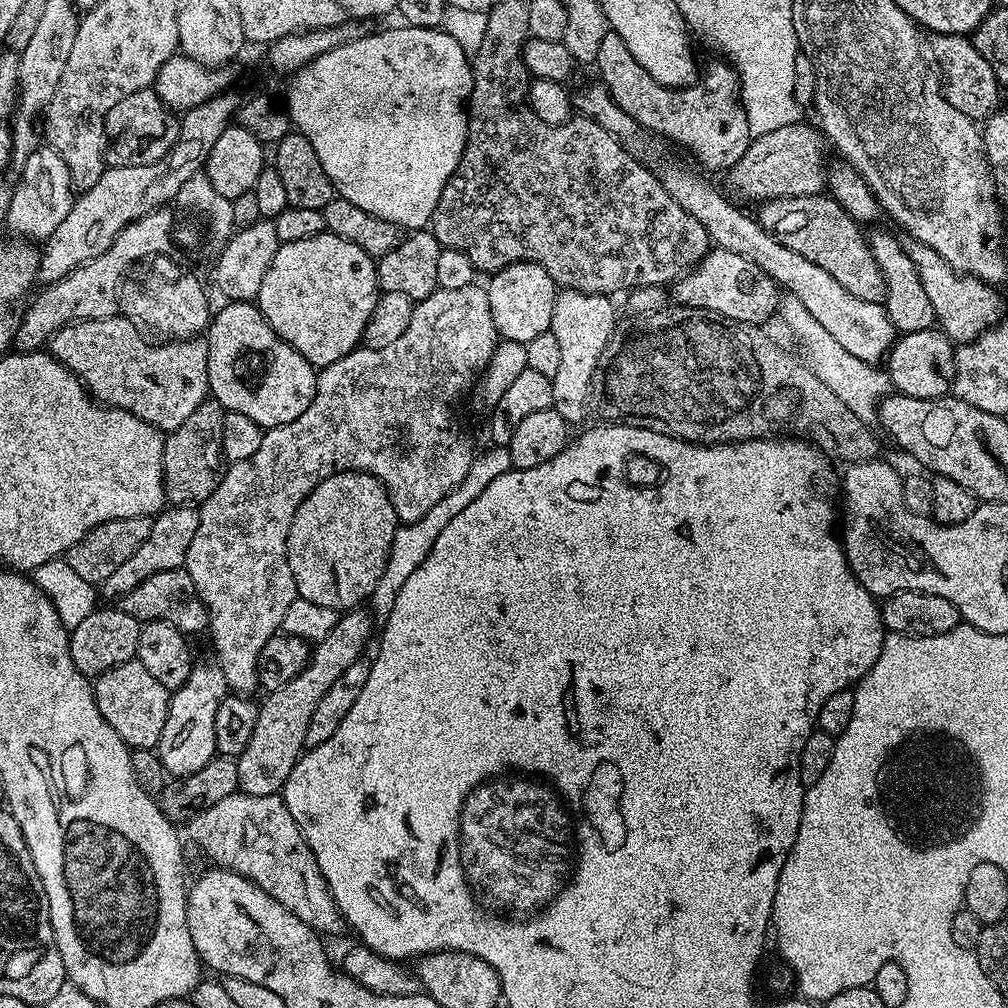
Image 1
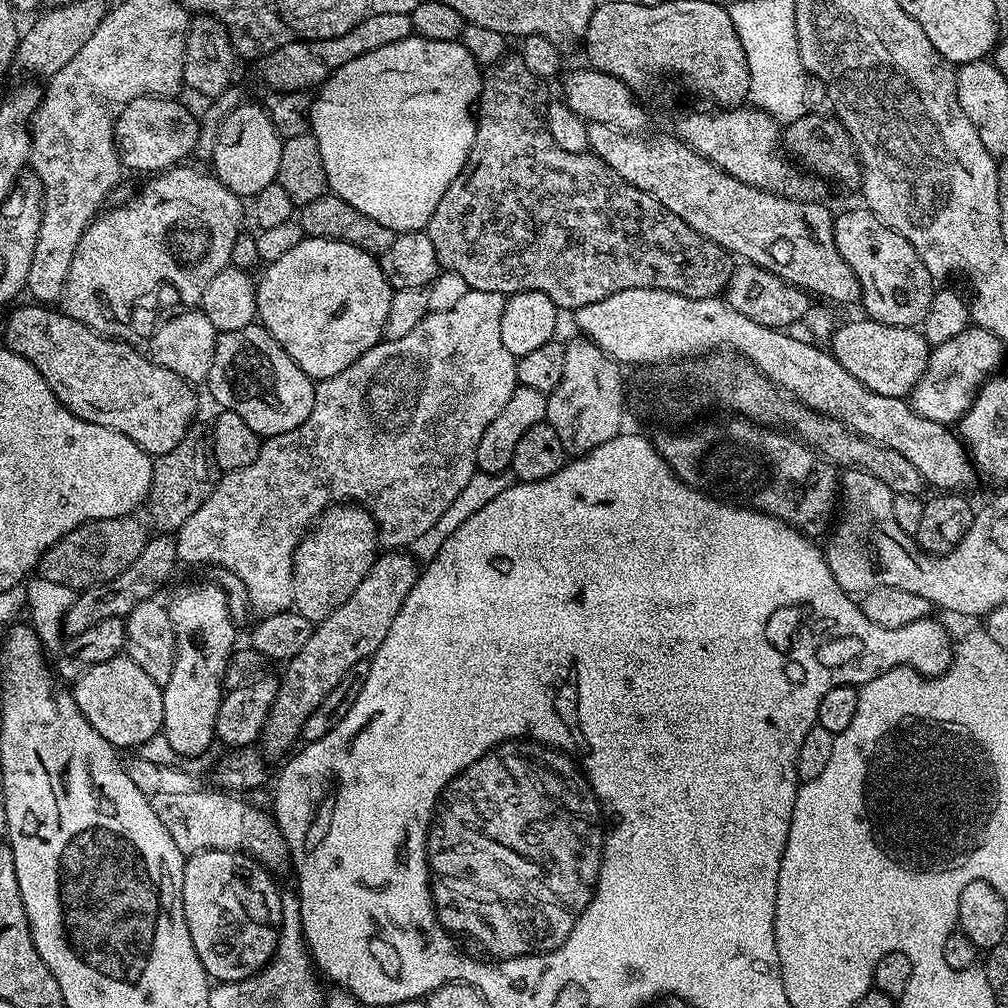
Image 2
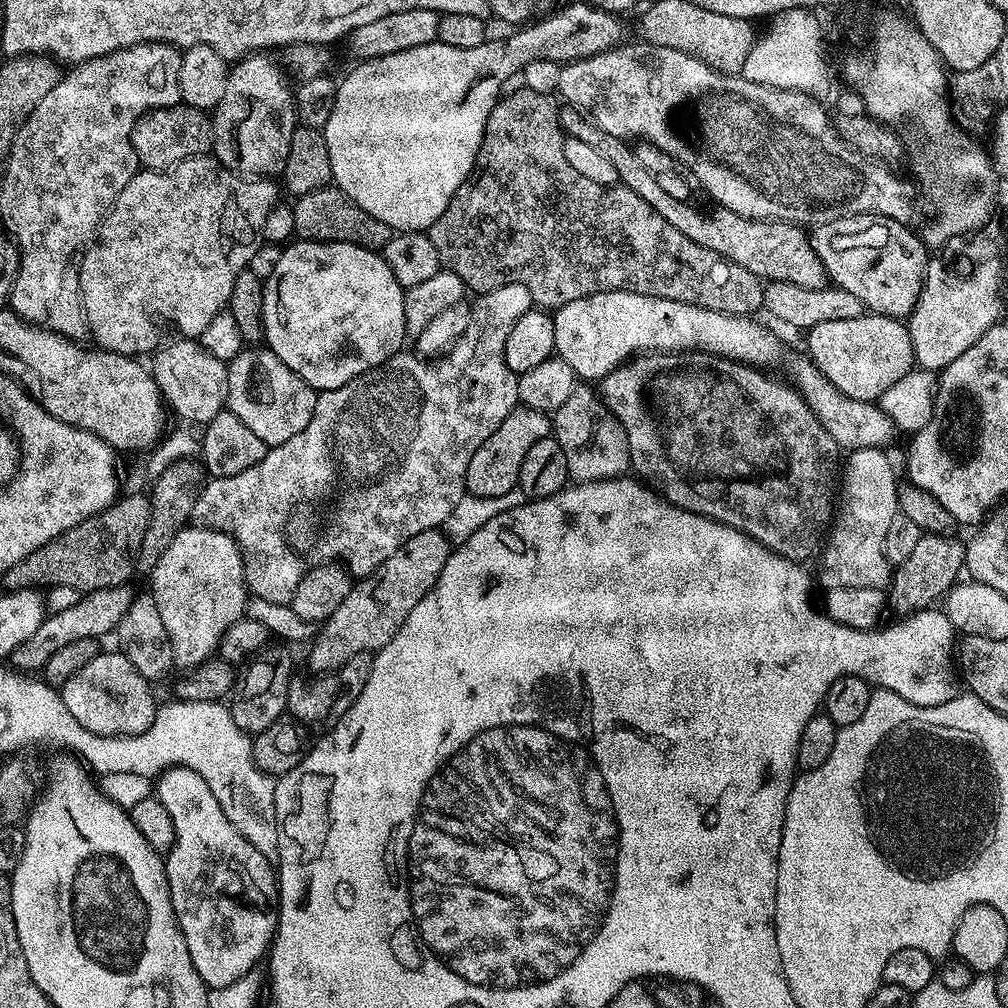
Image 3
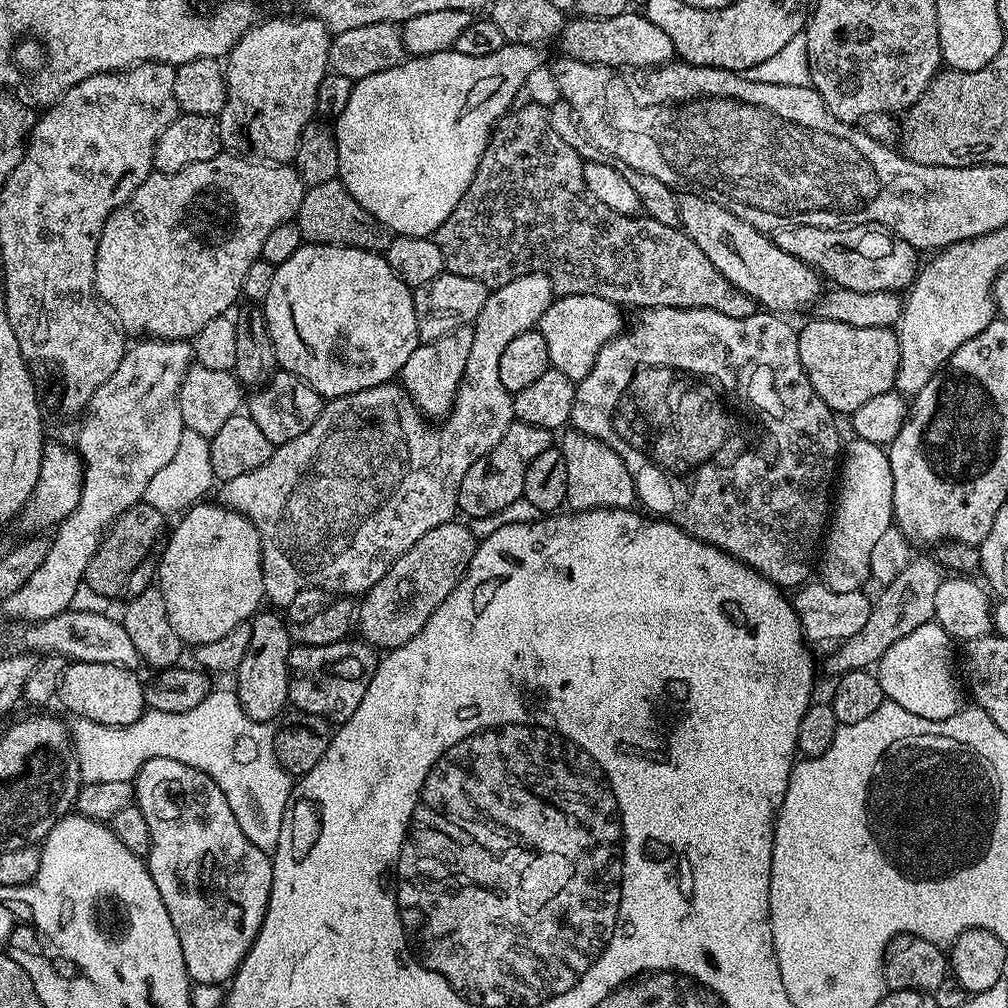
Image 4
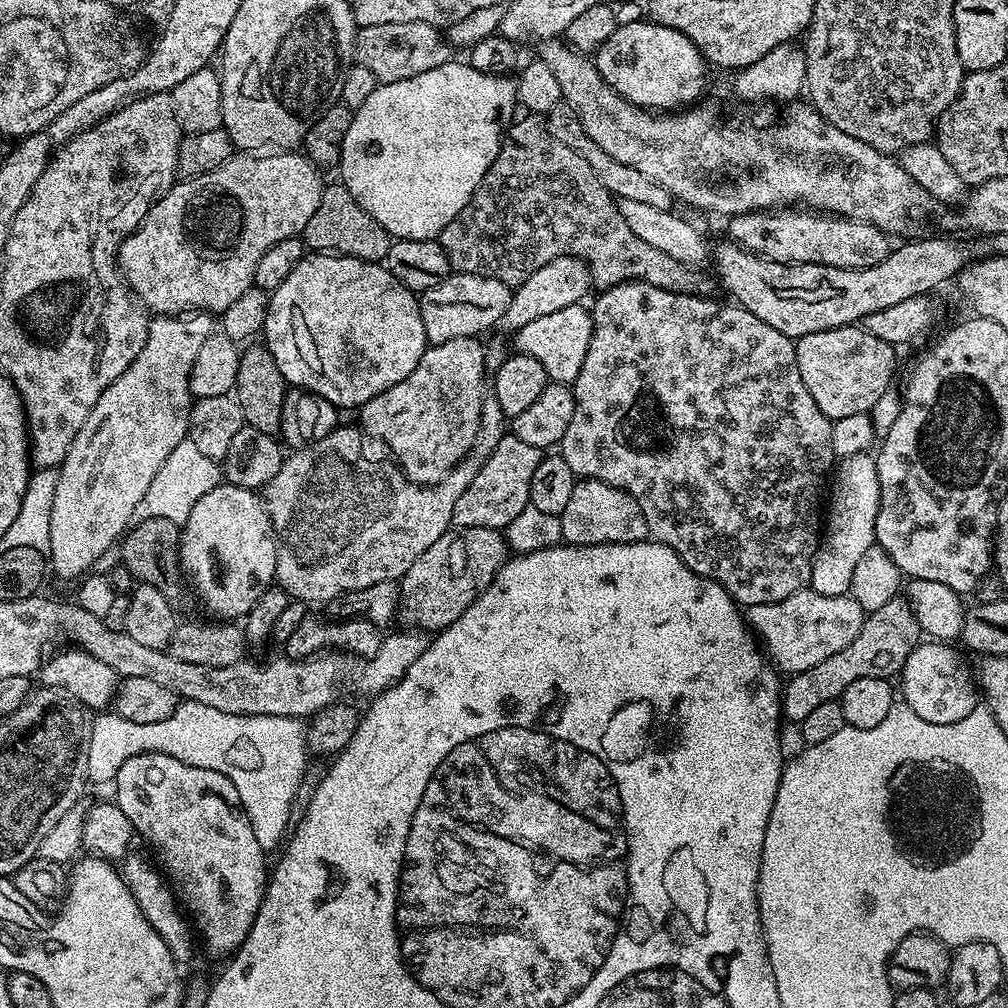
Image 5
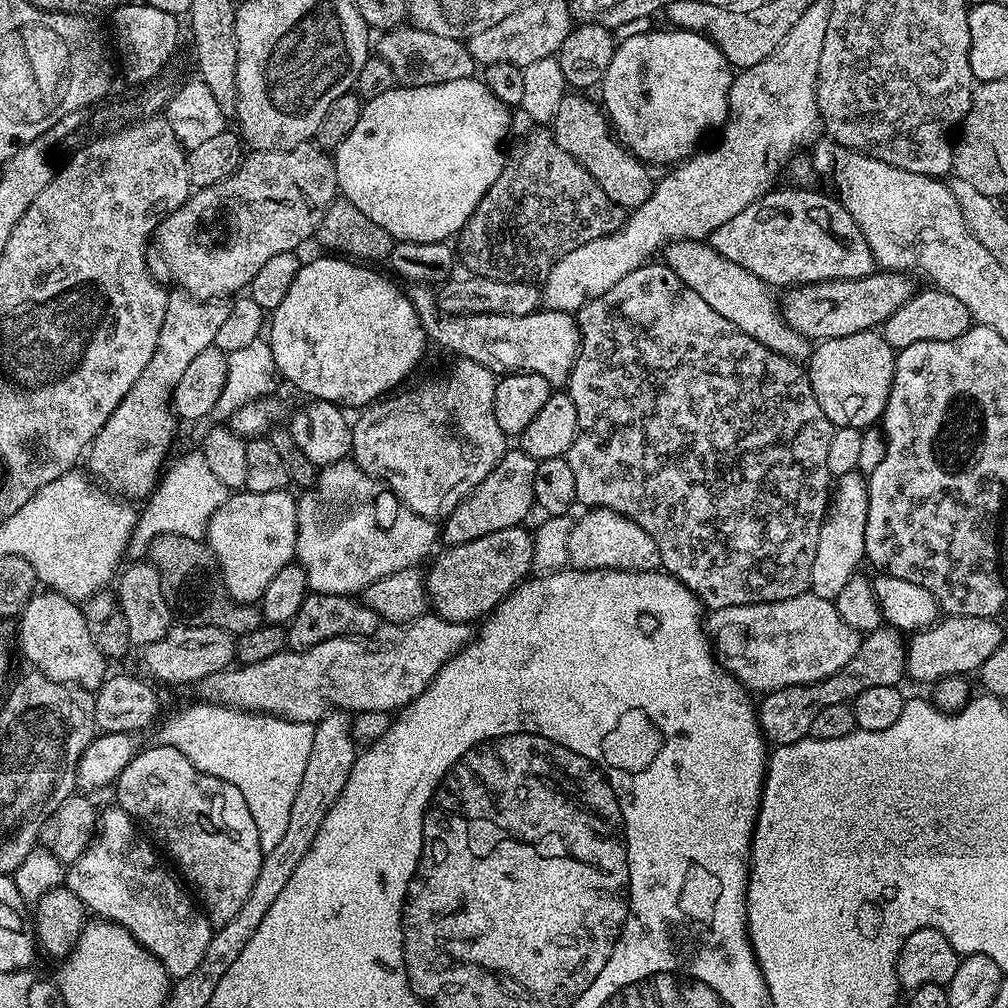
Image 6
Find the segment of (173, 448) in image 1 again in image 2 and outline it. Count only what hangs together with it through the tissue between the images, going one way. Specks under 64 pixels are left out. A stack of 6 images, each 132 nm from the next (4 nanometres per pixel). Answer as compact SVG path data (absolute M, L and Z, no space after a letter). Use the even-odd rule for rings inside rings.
M189 434L170 450L152 461L152 481L146 501L146 511L151 527L160 534L175 534L180 527L210 498L216 488L218 469L211 439L207 435Z

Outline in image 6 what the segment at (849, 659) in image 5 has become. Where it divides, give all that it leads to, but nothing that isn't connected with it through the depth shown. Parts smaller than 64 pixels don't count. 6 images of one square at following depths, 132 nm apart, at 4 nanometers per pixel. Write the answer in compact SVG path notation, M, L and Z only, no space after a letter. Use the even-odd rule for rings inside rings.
M882 626L878 630L867 633L861 639L858 646L858 654L846 662L846 666L840 671L828 676L824 680L819 680L816 684L799 684L783 688L777 692L769 692L763 697L764 700L758 704L758 719L760 730L764 734L764 739L769 745L779 746L781 744L793 744L799 740L805 739L811 733L812 723L818 714L826 706L838 706L847 704L855 700L862 690L870 690L870 686L897 686L901 683L900 679L906 676L906 640L897 629L891 626Z

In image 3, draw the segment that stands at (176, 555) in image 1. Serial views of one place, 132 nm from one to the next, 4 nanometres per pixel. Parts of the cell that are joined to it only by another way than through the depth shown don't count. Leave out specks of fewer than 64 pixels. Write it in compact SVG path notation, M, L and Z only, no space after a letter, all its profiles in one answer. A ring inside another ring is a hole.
M126 583L110 586L106 590L85 592L78 602L74 602L74 606L45 615L42 626L38 626L33 636L26 638L26 642L22 642L22 646L12 652L11 667L25 674L36 674L44 669L50 654L62 650L62 646L70 646L70 642L78 642L78 638L104 638L107 632L108 635L115 633L118 622L132 605L132 587L131 583Z

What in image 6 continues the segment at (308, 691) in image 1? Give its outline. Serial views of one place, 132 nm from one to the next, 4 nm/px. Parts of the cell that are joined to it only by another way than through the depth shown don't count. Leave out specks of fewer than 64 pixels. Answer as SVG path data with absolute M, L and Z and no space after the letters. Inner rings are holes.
M517 526L494 530L474 542L445 547L445 552L426 572L428 597L435 615L455 624L479 621L491 614L519 584L529 579L533 571L534 536L526 529Z

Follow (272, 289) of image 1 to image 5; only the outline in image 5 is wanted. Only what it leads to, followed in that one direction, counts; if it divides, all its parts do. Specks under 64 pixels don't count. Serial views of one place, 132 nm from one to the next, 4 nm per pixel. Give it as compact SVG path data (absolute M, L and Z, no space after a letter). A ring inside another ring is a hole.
M323 254L305 255L300 264L294 266L294 270L290 270L290 278L286 278L282 286L278 286L270 293L262 340L268 353L274 358L274 362L278 362L278 370L282 370L284 379L293 389L313 392L315 396L330 401L340 410L359 409L360 405L370 402L370 398L382 394L382 390L390 390L390 386L402 382L402 378L406 378L406 374L410 374L410 370L418 366L418 358L422 358L428 344L426 330L422 330L422 314L417 293L411 292L405 284L398 282L398 278L394 278L394 274L390 274L390 270L383 263L371 264L349 256L325 256Z

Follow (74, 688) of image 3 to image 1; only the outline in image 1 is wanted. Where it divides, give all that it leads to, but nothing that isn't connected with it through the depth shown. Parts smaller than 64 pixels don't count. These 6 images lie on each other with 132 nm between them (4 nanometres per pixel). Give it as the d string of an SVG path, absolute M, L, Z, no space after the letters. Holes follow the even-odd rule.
M127 660L122 662L122 666L114 666L95 677L94 691L102 718L110 722L114 734L118 734L118 738L122 738L129 749L155 749L159 745L162 726L166 726L170 690L162 686L158 678L153 678L139 660Z

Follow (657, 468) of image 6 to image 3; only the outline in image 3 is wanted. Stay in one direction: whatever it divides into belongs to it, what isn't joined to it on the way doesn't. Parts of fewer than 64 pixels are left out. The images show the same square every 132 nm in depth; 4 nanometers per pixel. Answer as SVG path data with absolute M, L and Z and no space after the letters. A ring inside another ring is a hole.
M682 352L679 354L640 354L629 359L623 364L619 364L612 373L616 375L616 386L626 386L628 388L628 398L632 398L632 404L640 404L636 412L640 412L640 418L654 428L654 436L658 438L662 460L666 464L666 472L658 474L654 470L654 454L652 452L630 452L632 459L631 467L636 468L635 475L643 478L657 492L663 494L672 504L677 504L679 508L685 508L687 512L709 516L712 520L722 522L726 526L736 528L740 532L746 533L750 538L754 538L762 546L774 550L782 558L797 562L808 562L812 555L815 557L821 551L826 537L830 532L830 525L833 523L832 507L838 504L838 473L842 468L842 449L839 444L826 434L822 422L814 418L810 406L801 398L795 387L787 383L779 384L776 380L771 380L768 376L763 376L763 371L749 366L743 362L726 360L722 356L710 356L707 352ZM788 387L788 388L787 388ZM841 455L841 456L840 456ZM645 476L645 477L644 477ZM672 490L678 490L678 498L671 498ZM816 552L816 553L815 553Z

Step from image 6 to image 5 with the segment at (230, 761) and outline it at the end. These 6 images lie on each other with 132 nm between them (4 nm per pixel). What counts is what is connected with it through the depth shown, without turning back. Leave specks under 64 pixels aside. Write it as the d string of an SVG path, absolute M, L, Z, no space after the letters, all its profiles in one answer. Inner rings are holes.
M193 700L177 703L174 714L162 718L162 722L130 722L112 710L97 716L100 717L91 721L88 734L88 780L91 783L115 781L118 770L122 770L122 762L130 762L130 758L147 752L167 754L190 766L218 770L218 774L226 774L226 778L234 782L234 790L238 790L240 806L250 822L250 830L254 830L254 838L258 838L258 846L266 850L281 847L289 831L292 803L304 776L306 728L297 717L226 714Z

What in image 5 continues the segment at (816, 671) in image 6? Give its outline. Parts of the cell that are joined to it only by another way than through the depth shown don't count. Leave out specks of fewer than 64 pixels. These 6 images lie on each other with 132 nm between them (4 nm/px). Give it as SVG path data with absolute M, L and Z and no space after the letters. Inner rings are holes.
M805 590L790 594L790 598L782 602L751 605L746 620L751 631L762 641L767 659L781 673L795 674L818 666L818 662L826 662L826 658L838 654L838 650L846 650L846 646L858 638L865 615L864 608L858 606L851 595L827 596Z

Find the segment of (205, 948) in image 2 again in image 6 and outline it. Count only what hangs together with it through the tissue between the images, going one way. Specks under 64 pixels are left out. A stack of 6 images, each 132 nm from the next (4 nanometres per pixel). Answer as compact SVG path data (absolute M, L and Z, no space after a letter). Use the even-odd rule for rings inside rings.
M157 743L155 747L148 748L145 752L144 749L137 751L130 766L122 770L114 785L115 803L145 829L148 827L156 835L155 843L172 855L173 862L180 867L179 875L196 887L195 895L208 921L213 926L230 922L230 918L238 914L242 902L250 898L250 890L254 890L258 870L264 861L265 852L260 849L258 826L254 826L250 806L246 806L246 798L242 798L242 790L238 790L238 786L230 786L230 782L198 770L192 765L190 758L186 758L186 754L182 754L177 748L162 743Z

